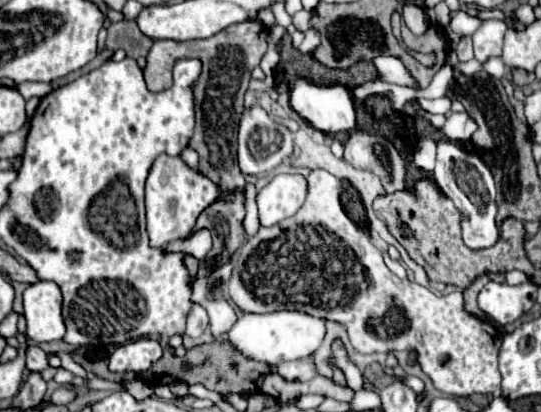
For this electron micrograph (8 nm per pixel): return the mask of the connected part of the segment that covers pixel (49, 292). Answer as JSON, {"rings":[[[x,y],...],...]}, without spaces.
{"rings":[[[34,282],[24,290],[24,318],[28,324],[28,336],[34,342],[62,340],[62,294],[54,282]]]}

